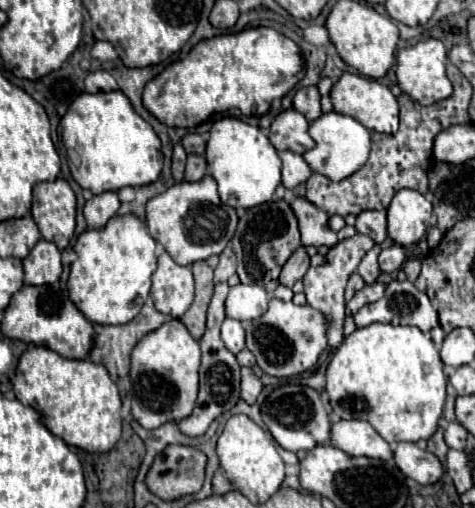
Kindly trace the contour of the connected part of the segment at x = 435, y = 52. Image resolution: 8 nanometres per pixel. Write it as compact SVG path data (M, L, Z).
M429 38L429 40L423 40L423 42L415 44L415 46L399 50L395 74L397 74L399 86L405 94L409 94L421 106L429 106L429 104L435 104L439 100L449 98L453 94L453 86L447 78L445 66L447 66L447 48L443 46L441 40Z

